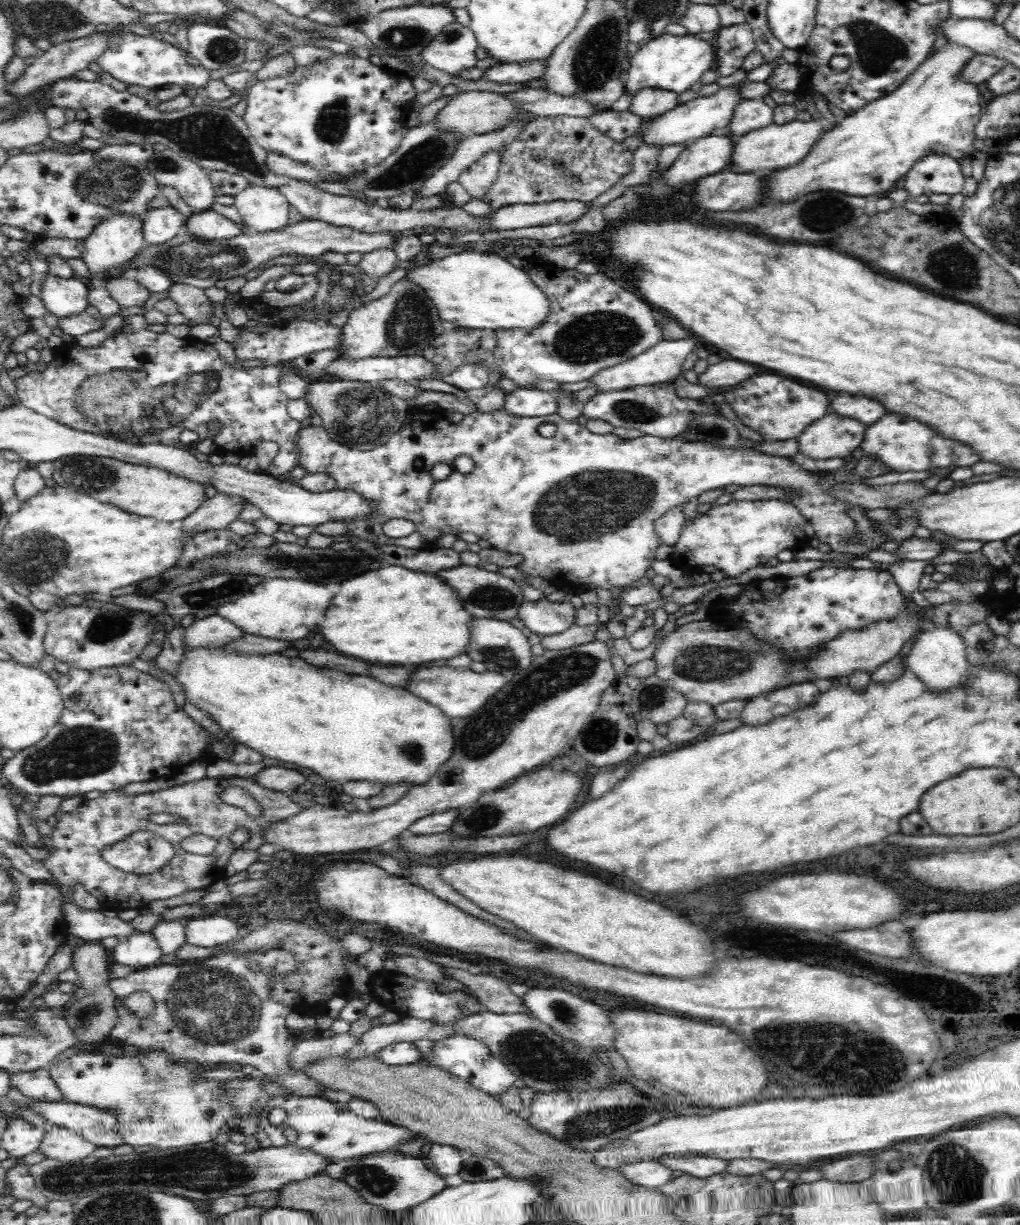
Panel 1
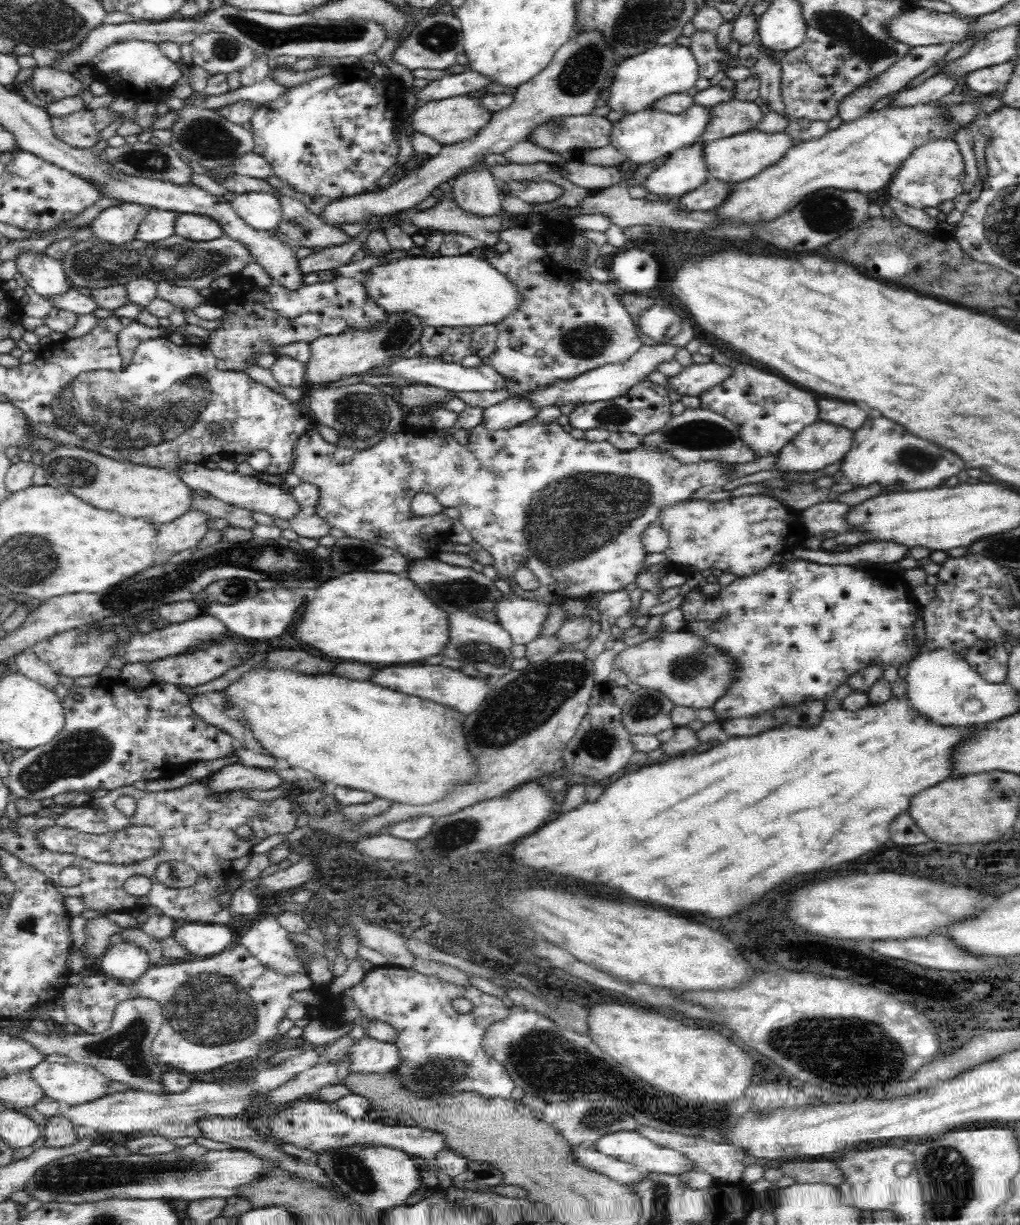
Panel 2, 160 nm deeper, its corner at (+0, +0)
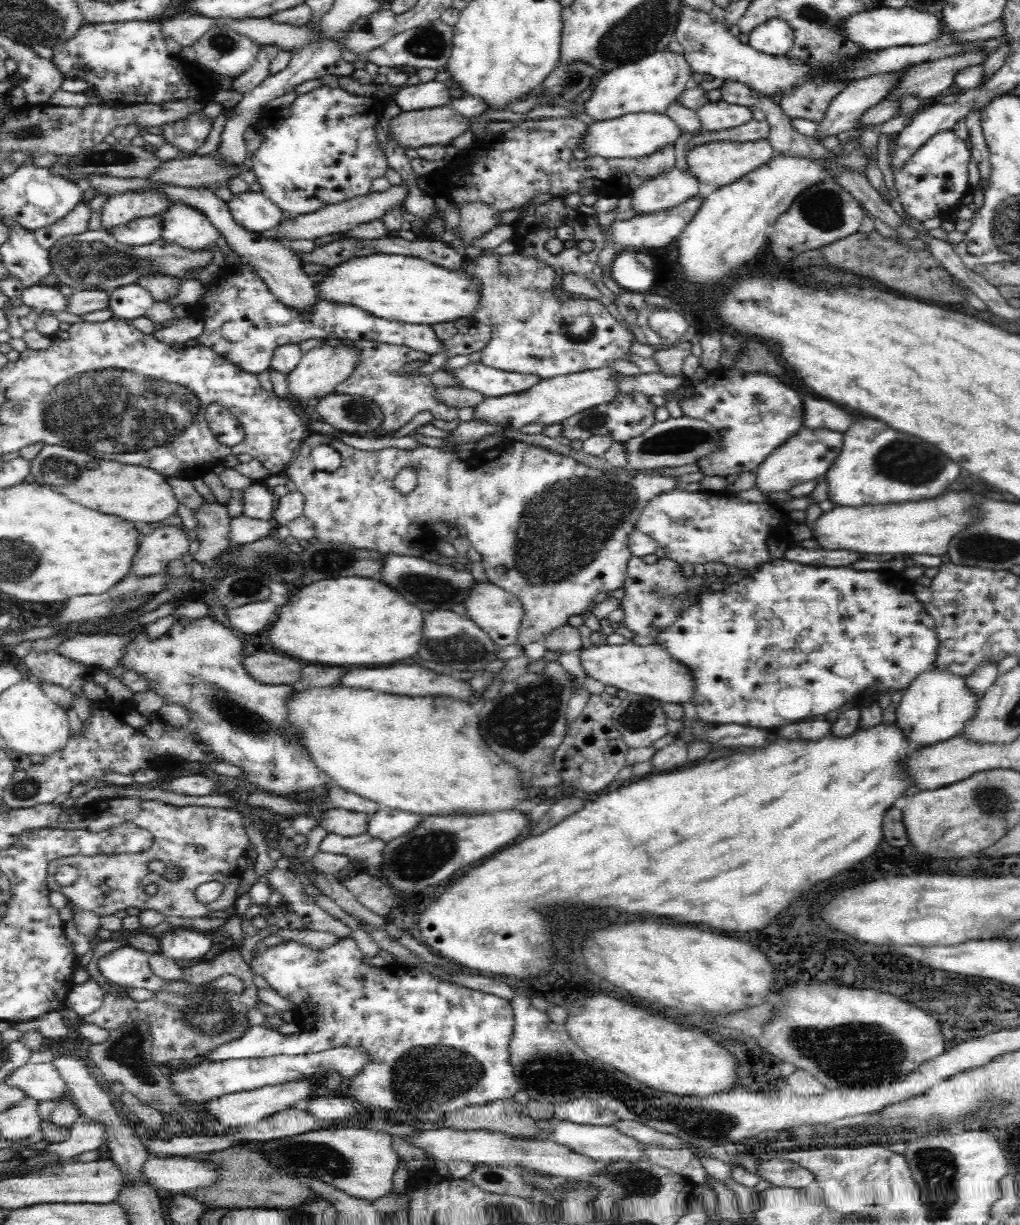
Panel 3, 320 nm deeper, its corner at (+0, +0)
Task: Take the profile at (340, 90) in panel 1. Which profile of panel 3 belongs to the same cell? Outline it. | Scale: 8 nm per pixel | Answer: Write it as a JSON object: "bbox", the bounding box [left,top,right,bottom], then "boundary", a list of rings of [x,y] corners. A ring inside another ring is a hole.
{"bbox":[251,85,387,216],"boundary":[[[323,85],[320,86],[320,88],[312,90],[312,92],[298,95],[294,104],[288,106],[288,108],[275,108],[272,109],[270,114],[266,114],[266,116],[262,114],[258,124],[253,126],[253,129],[262,136],[262,140],[260,146],[253,152],[251,157],[251,171],[256,175],[256,182],[260,185],[260,194],[270,199],[282,213],[288,213],[291,216],[318,212],[318,210],[322,210],[322,208],[326,208],[326,206],[340,204],[340,202],[348,202],[348,200],[352,200],[352,198],[360,198],[371,194],[370,184],[372,184],[374,179],[385,176],[387,170],[386,157],[382,156],[382,152],[380,152],[378,144],[376,144],[376,132],[374,132],[374,124],[378,122],[380,113],[384,108],[386,108],[386,102],[380,102],[378,97],[366,98],[366,96],[354,96],[354,93],[348,94],[348,92],[344,92],[342,88],[338,90],[338,88],[328,88],[328,85]]]}

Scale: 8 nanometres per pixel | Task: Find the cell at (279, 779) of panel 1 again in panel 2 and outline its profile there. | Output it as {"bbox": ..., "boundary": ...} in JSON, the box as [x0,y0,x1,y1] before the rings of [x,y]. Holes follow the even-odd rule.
{"bbox":[203,763,283,792],"boundary":[[[239,763],[222,766],[203,781],[207,782],[207,787],[212,791],[223,792],[241,789],[270,790],[280,787],[283,782],[274,773],[268,773],[258,767],[245,767]]]}

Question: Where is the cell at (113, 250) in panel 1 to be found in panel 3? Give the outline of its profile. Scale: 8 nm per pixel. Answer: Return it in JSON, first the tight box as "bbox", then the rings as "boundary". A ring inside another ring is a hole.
{"bbox":[102,189,167,231],"boundary":[[[148,189],[144,193],[125,193],[109,197],[102,207],[102,225],[110,231],[116,226],[143,218],[154,217],[167,206],[160,193]]]}

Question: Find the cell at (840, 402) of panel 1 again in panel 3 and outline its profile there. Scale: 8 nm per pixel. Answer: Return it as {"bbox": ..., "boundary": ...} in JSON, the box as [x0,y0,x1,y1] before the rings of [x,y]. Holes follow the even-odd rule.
{"bbox":[800,396,857,433],"boundary":[[[804,396],[803,409],[803,426],[800,426],[800,429],[828,429],[842,433],[857,419],[853,413],[835,403],[808,396]]]}

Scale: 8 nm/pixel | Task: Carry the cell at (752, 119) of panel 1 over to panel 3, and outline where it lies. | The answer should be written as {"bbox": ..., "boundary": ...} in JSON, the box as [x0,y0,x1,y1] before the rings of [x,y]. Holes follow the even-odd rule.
{"bbox":[696,99,752,130],"boundary":[[[722,99],[716,102],[708,101],[696,111],[702,123],[702,130],[722,130],[752,120],[752,111],[748,107],[728,104]]]}

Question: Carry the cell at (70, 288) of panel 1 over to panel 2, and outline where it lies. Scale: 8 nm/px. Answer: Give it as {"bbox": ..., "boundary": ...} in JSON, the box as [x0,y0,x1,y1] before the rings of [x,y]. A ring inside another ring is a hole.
{"bbox":[14,251,71,299],"boundary":[[[23,251],[23,254],[14,257],[14,263],[16,263],[16,272],[36,294],[40,294],[44,299],[47,297],[50,299],[52,294],[60,294],[71,288],[60,260],[43,253]]]}

